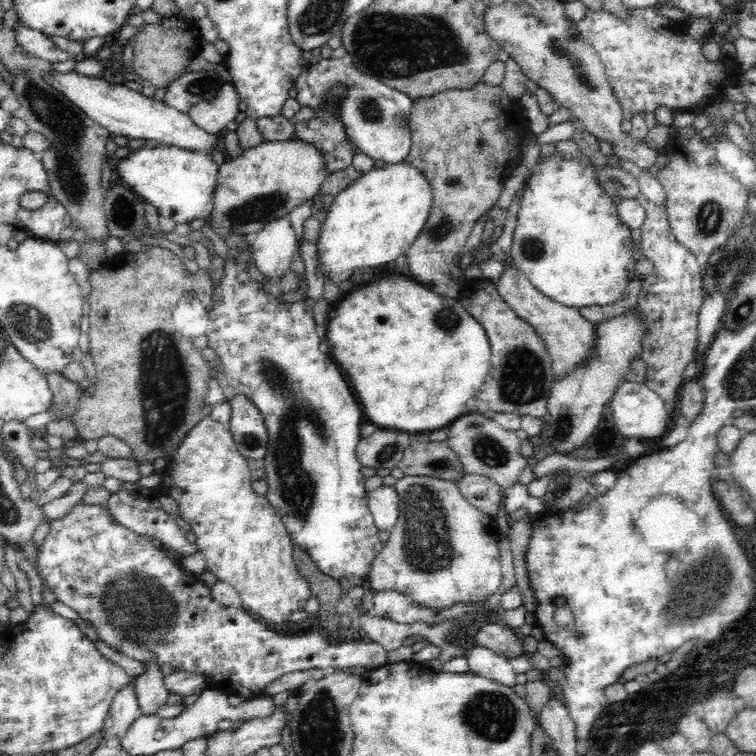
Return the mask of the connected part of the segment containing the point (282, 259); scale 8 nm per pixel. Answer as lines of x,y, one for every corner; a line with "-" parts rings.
278,218
254,233
252,261
267,278
280,279
291,272
290,263
297,249
297,236
291,222

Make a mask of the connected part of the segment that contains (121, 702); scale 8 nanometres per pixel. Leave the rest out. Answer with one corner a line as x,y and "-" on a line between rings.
134,677
134,682
128,683
128,686
124,686
116,696
106,717
105,724
100,730
102,733
102,745
117,745
120,746
120,740
116,741
120,734
124,731
126,734
127,728
136,720
142,716
142,709
138,705
138,696
136,695
135,681
137,677

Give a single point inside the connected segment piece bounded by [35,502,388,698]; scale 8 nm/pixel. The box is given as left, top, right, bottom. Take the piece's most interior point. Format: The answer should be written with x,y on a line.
141,603

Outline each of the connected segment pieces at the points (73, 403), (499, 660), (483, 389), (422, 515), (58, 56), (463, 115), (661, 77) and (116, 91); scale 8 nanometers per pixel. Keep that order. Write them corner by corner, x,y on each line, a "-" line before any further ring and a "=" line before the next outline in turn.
48,373
46,378
54,395
52,406
48,408
48,411
58,411
66,415
68,419
72,418
79,404
79,398
89,389
78,387
76,382
67,379
63,373
=
477,645
466,653
466,660
471,672
495,680
510,689
516,685
517,674
514,673
511,663
505,657
500,657
492,650
=
489,279
465,280
461,283
459,297
464,309
468,309
468,313
482,323
491,346
488,374
474,396
478,404
476,411
515,412
520,417
542,420
548,412
551,388
558,379
553,373
544,339
526,319
514,313
512,307
500,297
495,283
=
404,475
397,480
394,488
399,496
399,515
397,523
389,530
388,540
373,560
367,583
371,590
398,590
414,603
436,611
452,603
477,601
497,592
502,584
502,564
498,549
501,535
495,517
472,506
462,496
458,485
449,480
=
18,22
18,28
14,28
17,43
26,49
32,56
48,60
48,62
66,62
74,60
69,52
62,50
48,35
28,28
23,22
=
477,82
463,89
444,89
413,101
407,125
412,131
411,152
402,161
419,168
432,183
433,206
418,238
407,249
408,274
421,282
433,282
437,270
449,274
454,257
468,240
472,227
493,205
497,205
508,172
520,164
529,127
525,123
521,101
506,94
503,85
=
602,4
600,10
587,9
584,16
575,22
579,40
591,46
600,57
613,96
617,98
624,111
633,114
643,112
652,114
656,112
658,106
666,106
666,108
684,108
684,110
700,112
698,106
702,106
704,100
716,100
716,96
720,94
718,90
720,82
730,82
732,86
738,82
738,72
736,72
738,63
732,62
730,58
720,58
716,62
706,60
706,56
702,54
702,44
706,42
704,36
698,42
686,32
686,28
680,28
678,22
660,16
654,8
627,7
627,14
628,18
618,17
=
75,70
68,73
46,72
44,79
48,83
52,83
56,91
60,91
72,103
79,106
88,117
96,123
104,125
115,138
128,136
128,138
158,140
162,145
170,144
170,146
180,149
206,152
206,155
210,155
212,150
218,150
220,140
216,133
208,133
208,130
196,125
188,113
166,105
162,100
148,98
123,83
110,83
103,78
90,78

